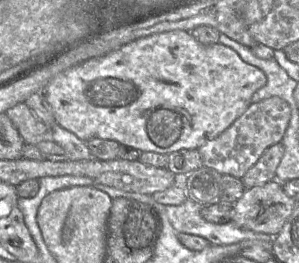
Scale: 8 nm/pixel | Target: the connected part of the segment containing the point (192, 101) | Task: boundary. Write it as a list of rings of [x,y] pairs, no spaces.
[[[171,30],[139,38],[104,56],[94,57],[57,74],[45,87],[43,93],[51,105],[56,121],[63,128],[75,134],[84,142],[95,138],[114,140],[123,146],[141,152],[171,154],[182,149],[198,149],[207,141],[215,139],[239,118],[252,104],[253,94],[265,86],[267,77],[259,68],[244,62],[236,51],[220,42],[204,45],[194,38],[190,31]]]

